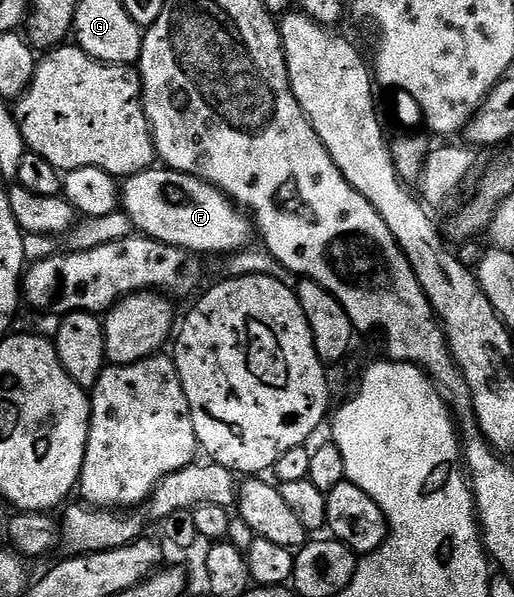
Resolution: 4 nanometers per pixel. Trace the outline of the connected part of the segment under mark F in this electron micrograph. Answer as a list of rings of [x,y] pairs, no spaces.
[[[152,166],[138,172],[136,176],[126,177],[121,184],[121,208],[131,220],[132,229],[136,233],[151,240],[160,240],[163,244],[174,248],[183,248],[192,254],[237,253],[248,247],[247,239],[253,236],[252,221],[214,184],[206,184],[196,176],[184,172],[173,172],[166,166]]]

